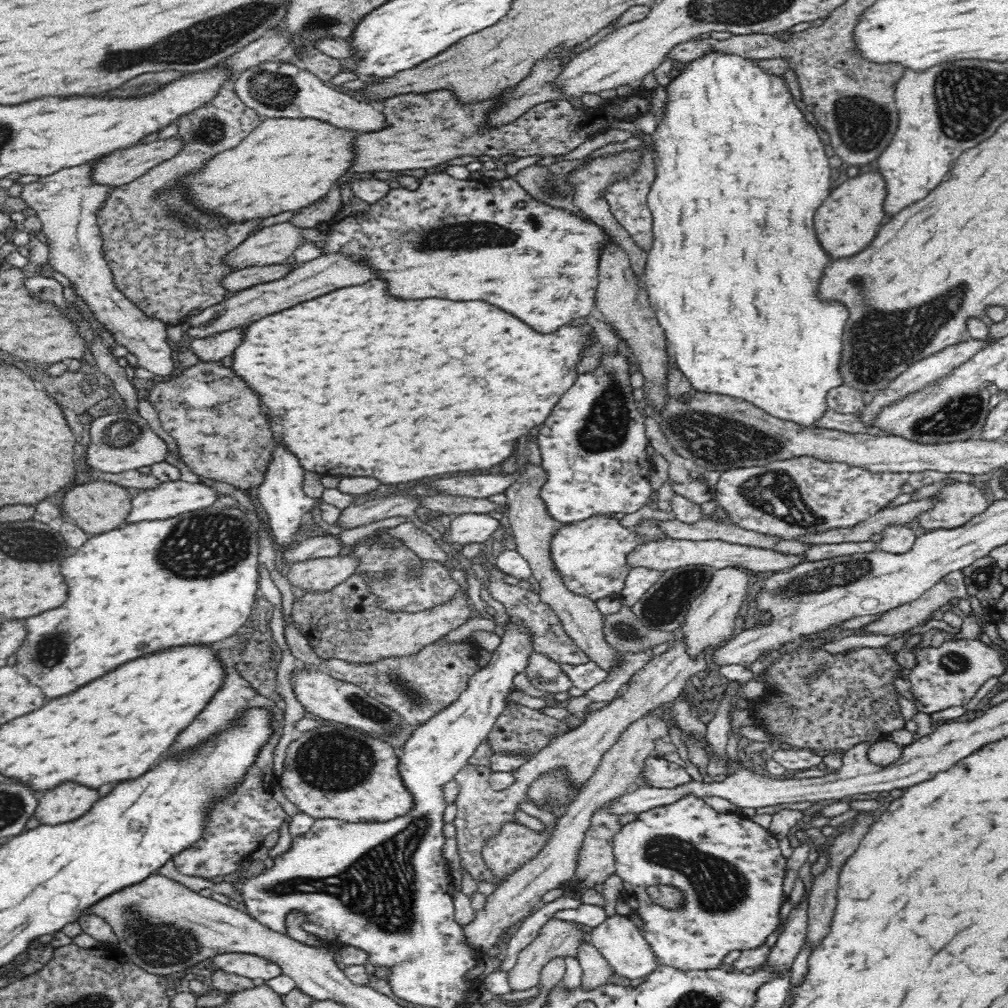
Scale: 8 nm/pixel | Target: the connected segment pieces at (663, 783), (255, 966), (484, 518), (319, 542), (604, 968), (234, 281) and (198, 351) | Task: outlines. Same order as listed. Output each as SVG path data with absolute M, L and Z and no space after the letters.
M649 757L644 760L644 769L640 775L645 786L674 788L692 780L684 767L662 757Z
M227 953L212 958L212 964L224 972L238 974L244 978L251 978L257 982L270 980L283 974L276 963L261 958L260 956L245 953Z
M461 514L453 516L444 540L448 544L476 544L484 542L505 521L490 517L488 514Z
M336 535L308 537L283 555L287 564L340 554L342 543Z
M587 939L578 945L577 959L583 970L580 987L593 989L614 980L615 971L601 952Z
M292 261L270 266L252 266L233 271L222 280L223 287L234 293L256 286L257 284L280 280L291 272Z
M246 327L231 328L228 332L220 332L208 338L196 338L191 342L191 351L196 360L221 361L240 346L245 336L244 328Z

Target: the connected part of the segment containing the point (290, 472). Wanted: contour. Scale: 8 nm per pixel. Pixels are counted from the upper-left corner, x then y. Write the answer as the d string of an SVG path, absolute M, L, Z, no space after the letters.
M275 442L275 444L276 448L271 454L272 458L267 468L266 478L258 487L258 498L262 506L261 513L266 519L268 527L272 529L271 533L275 542L281 544L281 546L288 546L317 500L306 496L304 492L304 474L302 474L304 470L302 470L300 462L296 460L296 456L292 456L292 452L288 452L282 444L278 444L278 442Z

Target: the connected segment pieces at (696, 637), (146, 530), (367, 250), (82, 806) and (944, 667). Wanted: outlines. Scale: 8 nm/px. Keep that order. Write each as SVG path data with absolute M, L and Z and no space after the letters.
M726 566L714 569L708 586L696 599L691 600L681 630L687 653L692 658L696 658L704 651L708 654L709 650L717 649L734 636L734 627L739 618L738 612L746 598L749 577L748 571L744 568Z
M220 502L214 503L212 506L183 512L181 515L173 516L164 520L145 520L139 523L124 523L118 529L105 532L104 534L90 537L78 550L76 554L68 556L62 562L62 574L66 578L66 584L70 586L68 592L68 600L60 606L54 608L50 612L42 612L40 616L32 616L26 619L26 630L28 630L28 638L24 640L24 644L17 650L16 664L24 668L24 672L20 672L22 676L26 676L32 684L40 686L44 694L48 694L48 698L58 698L64 694L74 692L76 688L96 680L98 676L104 676L106 672L114 670L120 664L126 664L134 658L152 654L156 650L162 648L170 648L170 646L184 646L184 644L211 645L214 642L220 642L232 634L238 634L246 627L249 621L248 616L252 612L252 604L256 598L256 590L258 590L258 529L259 525L254 521L253 517L243 508L236 506L223 506Z
M434 173L424 175L420 178L419 187L416 190L408 190L404 187L390 189L390 192L382 200L373 204L354 199L350 204L342 205L342 208L329 221L326 221L315 228L303 229L304 243L315 243L323 250L322 254L344 253L355 262L365 262L372 264L378 272L380 278L388 282L390 294L404 298L404 300L418 300L418 298L448 298L448 300L486 300L516 318L524 320L530 324L536 332L542 332L542 335L552 334L563 324L571 323L578 319L583 319L594 308L596 300L596 287L599 285L599 261L602 248L609 242L609 235L593 221L581 220L580 216L563 210L562 208L553 208L544 202L538 202L522 188L522 185L515 178L505 178L502 180L489 177L466 180L458 180L449 174Z
M64 782L44 792L34 816L40 823L52 826L72 822L88 813L98 798L98 790Z
M951 639L938 647L923 647L915 650L916 666L907 670L905 686L913 696L919 712L931 715L954 706L964 707L980 687L992 676L1000 677L1006 670L1001 651L978 640Z

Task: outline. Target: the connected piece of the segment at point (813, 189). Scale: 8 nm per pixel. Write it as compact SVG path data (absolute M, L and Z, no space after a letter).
M714 50L684 64L681 73L673 76L669 84L664 86L669 101L662 120L655 132L650 134L656 153L656 178L647 196L647 205L653 217L653 243L647 253L647 264L641 283L655 310L657 322L665 330L672 359L689 380L693 390L742 398L766 410L769 415L810 428L814 427L816 420L820 420L829 409L828 391L844 385L840 378L840 356L848 309L840 302L828 302L820 308L822 300L818 298L818 286L826 264L829 264L832 258L828 258L820 242L816 242L818 238L812 222L816 210L830 194L830 166L826 150L820 144L820 136L796 108L785 78L769 75L757 67L756 62L756 58Z

